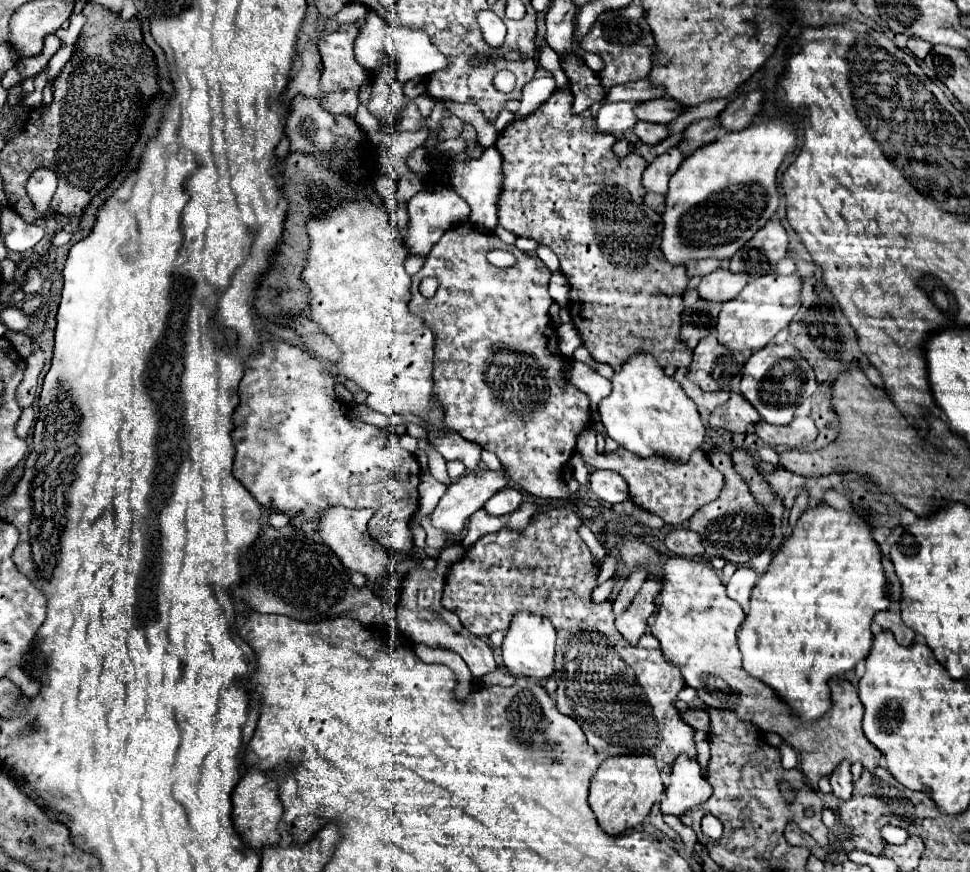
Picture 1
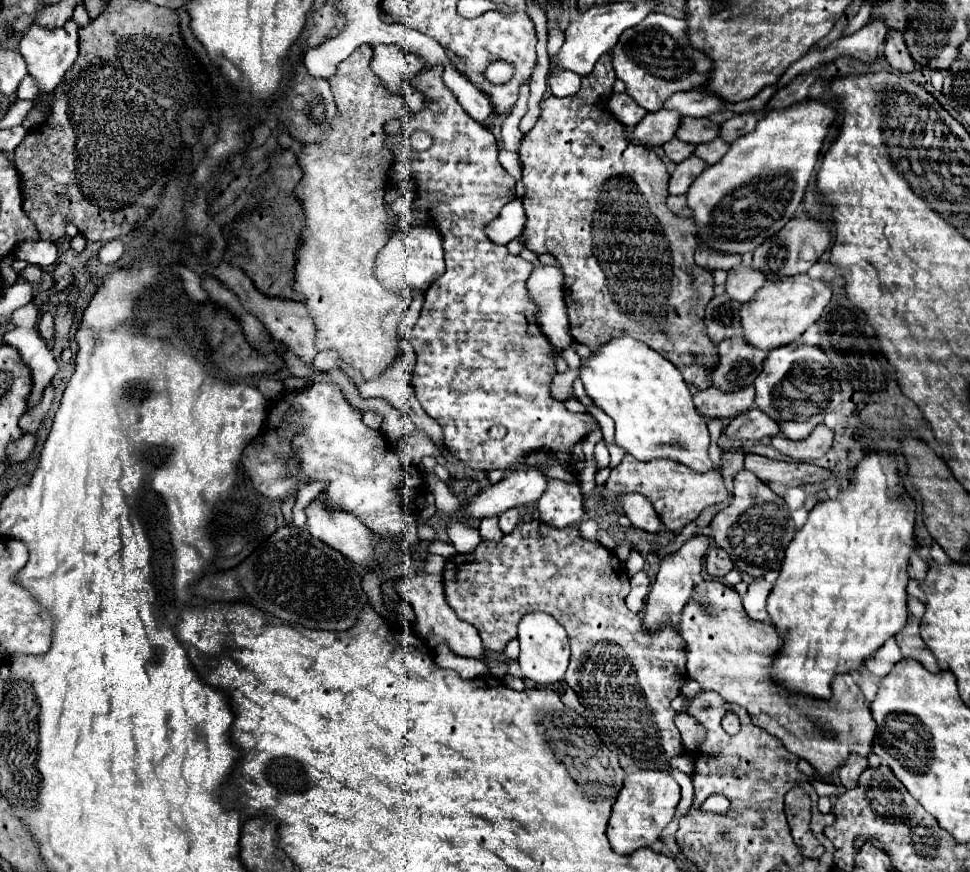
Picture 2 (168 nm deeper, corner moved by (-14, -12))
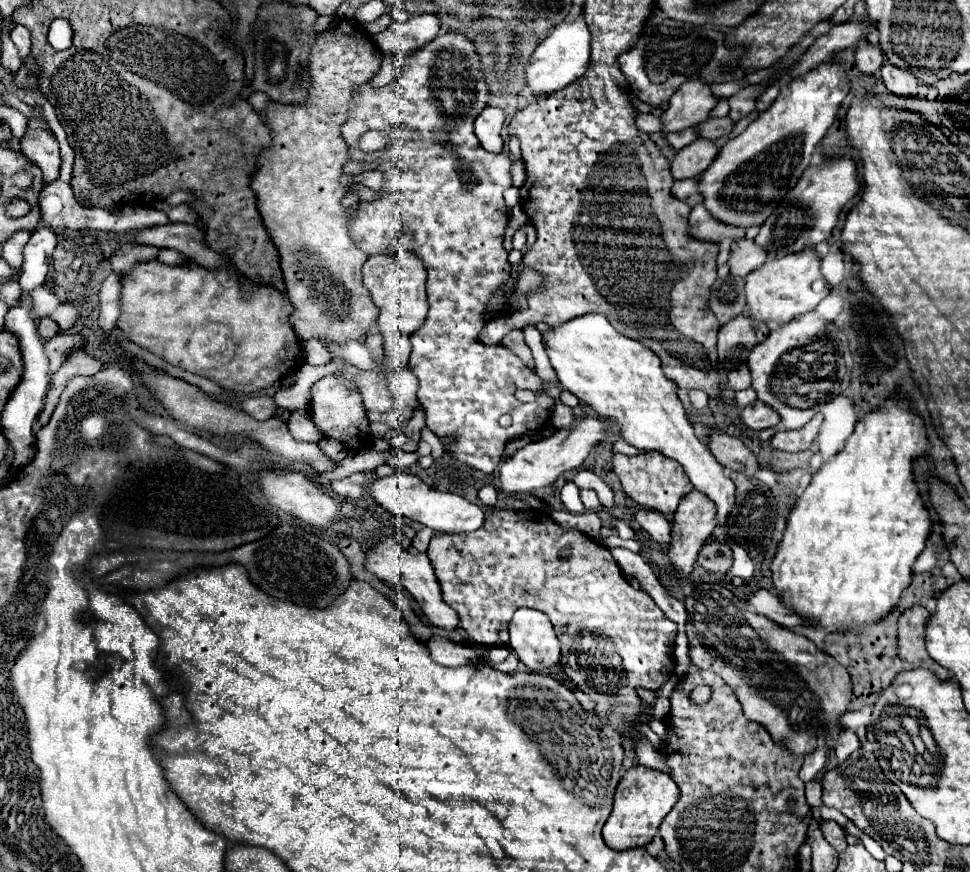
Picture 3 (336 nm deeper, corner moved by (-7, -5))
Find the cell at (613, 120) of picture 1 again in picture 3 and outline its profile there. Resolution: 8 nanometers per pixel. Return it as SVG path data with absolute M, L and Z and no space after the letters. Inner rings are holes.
M688 80L682 84L670 102L670 108L662 114L666 132L680 132L690 126L698 126L708 120L710 110L718 104L718 98L712 96L710 86L704 80Z

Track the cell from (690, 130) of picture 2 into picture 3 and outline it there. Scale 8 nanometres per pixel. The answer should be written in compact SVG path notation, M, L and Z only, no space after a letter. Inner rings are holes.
M708 118L706 122L702 122L700 126L700 138L706 140L718 140L722 136L728 136L734 128L734 122L730 118Z

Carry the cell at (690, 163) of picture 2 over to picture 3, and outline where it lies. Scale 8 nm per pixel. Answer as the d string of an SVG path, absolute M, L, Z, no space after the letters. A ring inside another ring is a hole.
M704 138L694 140L684 150L680 150L676 154L676 158L672 160L672 176L676 180L700 176L712 164L712 160L718 156L718 152L720 152L720 148L714 142L704 140Z

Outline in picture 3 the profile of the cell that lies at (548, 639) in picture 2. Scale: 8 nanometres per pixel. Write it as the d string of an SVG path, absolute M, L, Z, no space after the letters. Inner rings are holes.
M518 608L510 620L510 646L522 664L534 672L547 672L560 663L560 642L540 610Z

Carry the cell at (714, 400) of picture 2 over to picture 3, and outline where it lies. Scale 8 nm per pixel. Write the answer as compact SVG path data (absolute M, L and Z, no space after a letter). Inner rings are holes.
M742 364L742 366L738 366L736 370L730 372L730 386L734 390L750 388L750 384L752 384L752 378L750 378L750 370L748 370L746 364Z

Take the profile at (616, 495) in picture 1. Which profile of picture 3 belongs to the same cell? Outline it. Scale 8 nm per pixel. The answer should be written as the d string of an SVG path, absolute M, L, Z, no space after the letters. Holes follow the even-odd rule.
M638 510L636 512L636 522L660 544L670 544L670 532L672 526L670 522L656 510Z

